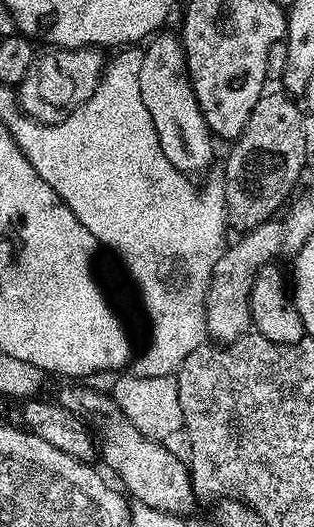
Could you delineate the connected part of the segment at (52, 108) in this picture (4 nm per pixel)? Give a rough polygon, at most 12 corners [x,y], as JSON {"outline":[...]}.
{"outline":[[45,47],[16,86],[22,113],[44,125],[99,87],[97,47]]}

